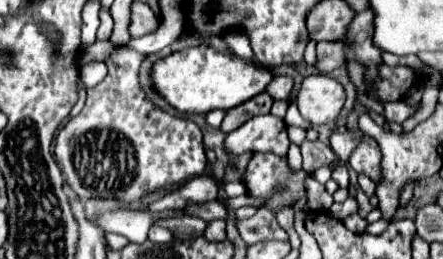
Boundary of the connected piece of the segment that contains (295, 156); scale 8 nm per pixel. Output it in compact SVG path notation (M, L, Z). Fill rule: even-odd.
M291 143L289 151L287 151L287 157L289 157L289 167L293 171L297 171L301 167L301 147L297 143Z

